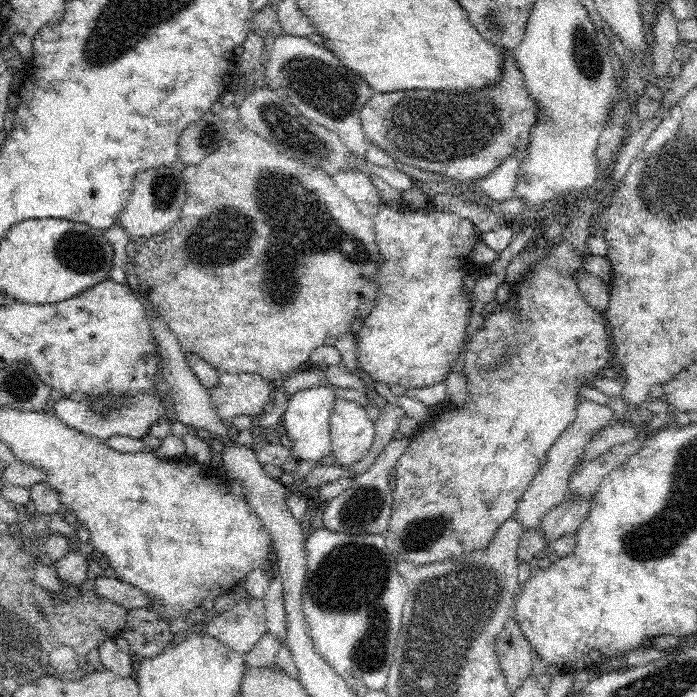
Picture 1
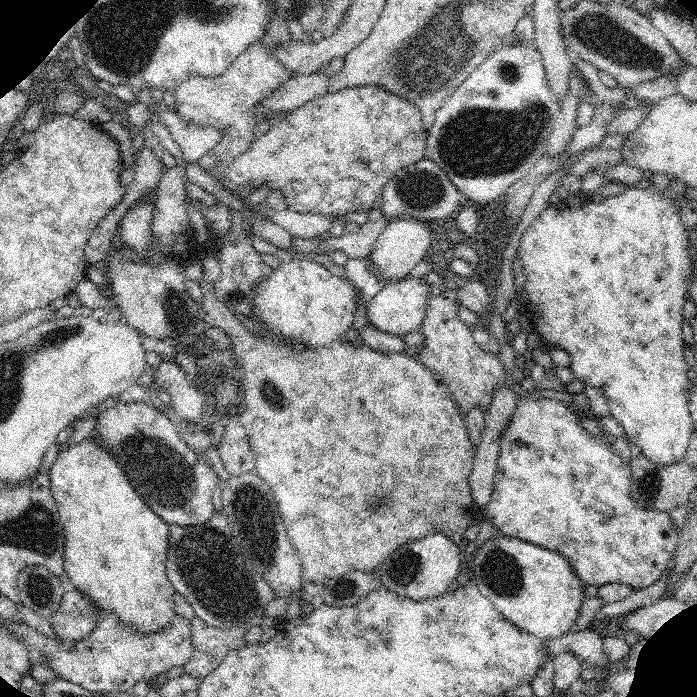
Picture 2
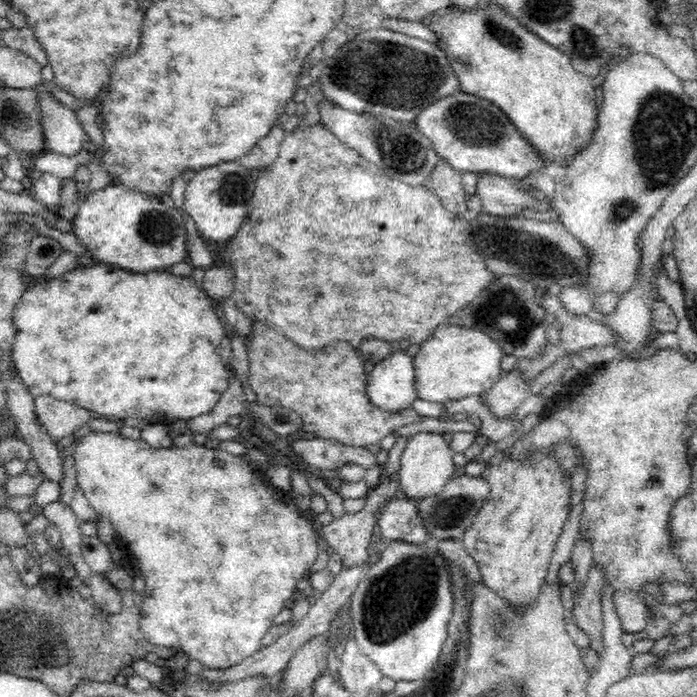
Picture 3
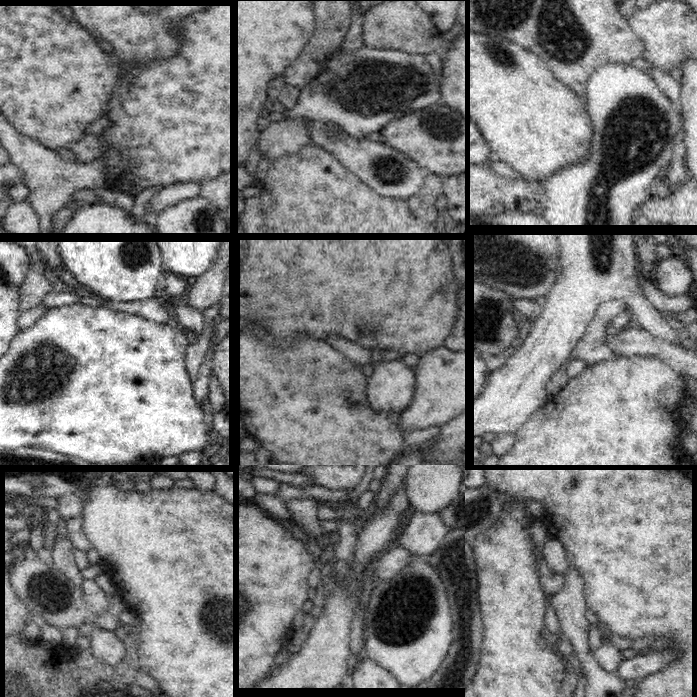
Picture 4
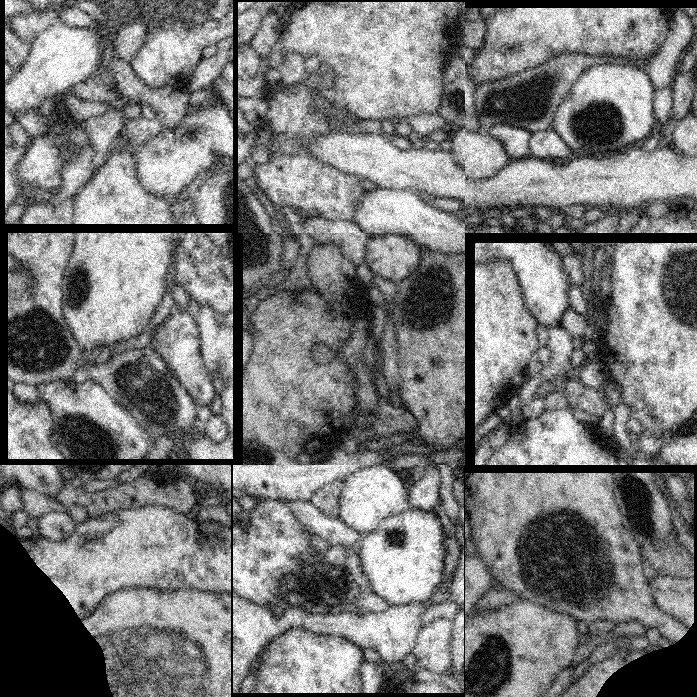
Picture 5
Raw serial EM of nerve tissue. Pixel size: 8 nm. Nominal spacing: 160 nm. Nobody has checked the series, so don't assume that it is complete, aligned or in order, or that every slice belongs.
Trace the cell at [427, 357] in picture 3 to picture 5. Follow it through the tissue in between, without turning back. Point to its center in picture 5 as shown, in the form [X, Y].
[545, 285]

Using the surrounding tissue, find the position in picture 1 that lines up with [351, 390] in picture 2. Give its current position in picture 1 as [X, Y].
[316, 309]

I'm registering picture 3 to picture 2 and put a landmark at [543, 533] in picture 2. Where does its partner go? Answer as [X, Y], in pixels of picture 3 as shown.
[136, 292]

